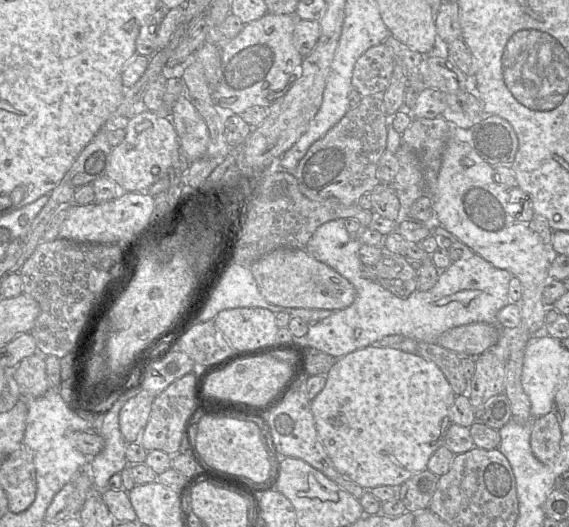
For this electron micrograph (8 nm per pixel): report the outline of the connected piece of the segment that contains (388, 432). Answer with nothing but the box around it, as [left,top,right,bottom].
[311,346,456,490]

